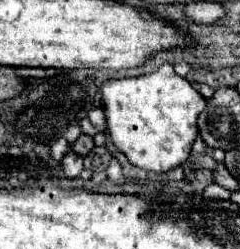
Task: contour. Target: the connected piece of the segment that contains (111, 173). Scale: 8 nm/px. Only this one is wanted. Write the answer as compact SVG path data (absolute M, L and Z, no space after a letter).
M112 157L112 161L110 161L110 167L106 169L106 177L108 177L110 183L124 183L122 167L120 167L120 163L118 163L114 157Z

